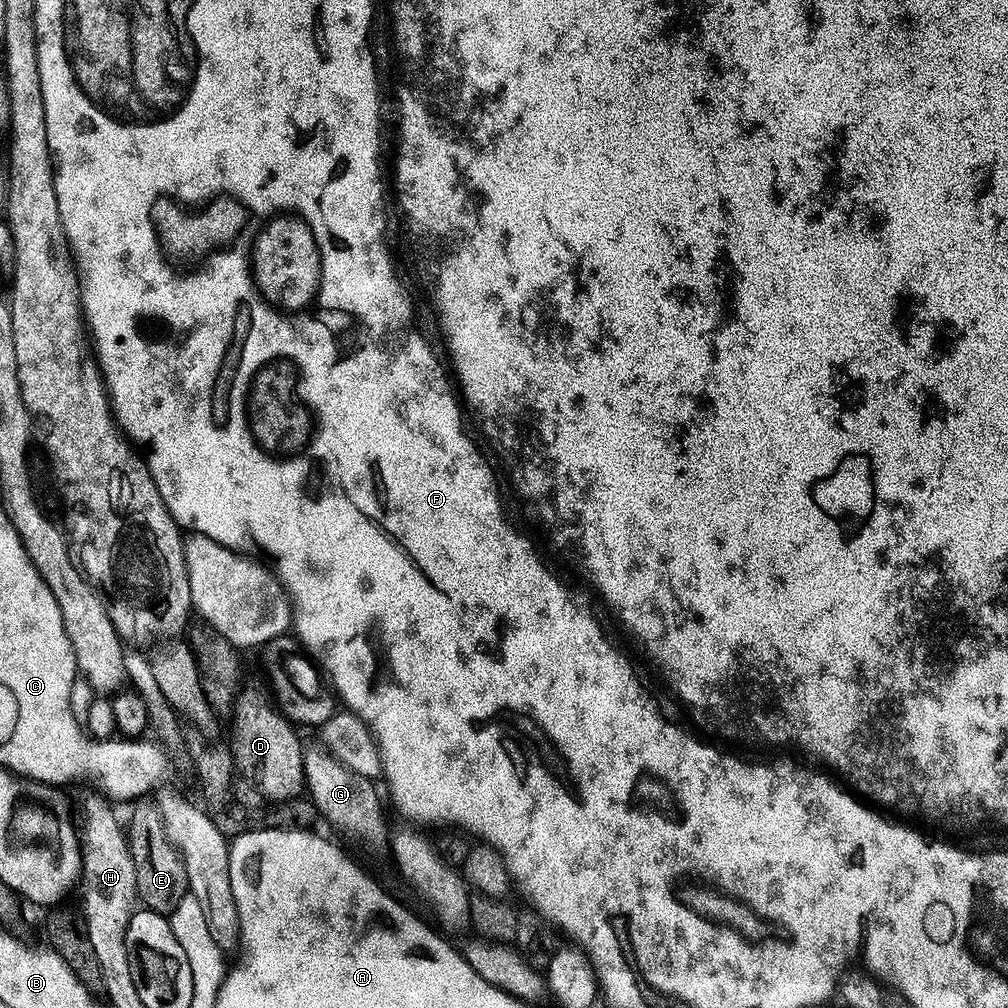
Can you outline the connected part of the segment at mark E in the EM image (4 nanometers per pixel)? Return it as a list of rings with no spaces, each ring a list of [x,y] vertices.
[[[141,798],[131,805],[132,813],[128,820],[126,816],[128,849],[134,862],[137,901],[149,912],[168,916],[178,906],[178,902],[182,902],[182,898],[189,895],[186,866],[170,838],[166,838],[159,807],[150,801],[151,799]]]

